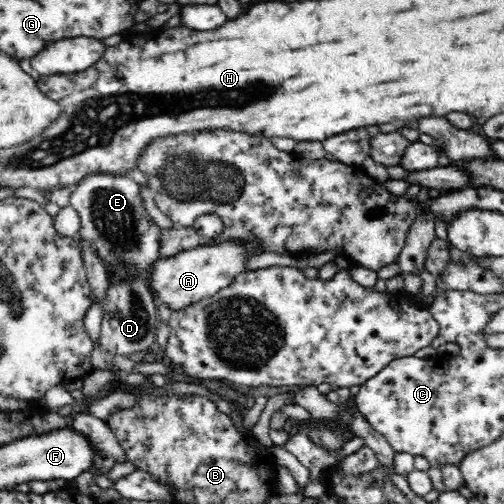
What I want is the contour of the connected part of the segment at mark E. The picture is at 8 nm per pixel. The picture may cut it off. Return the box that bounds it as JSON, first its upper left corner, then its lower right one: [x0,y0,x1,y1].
[69,173,161,278]

